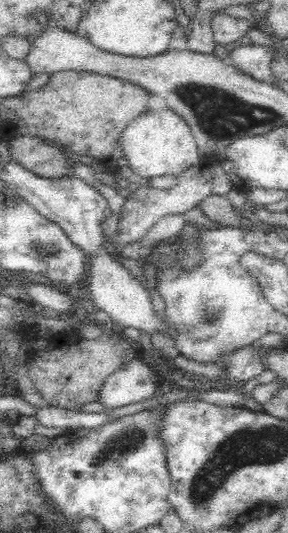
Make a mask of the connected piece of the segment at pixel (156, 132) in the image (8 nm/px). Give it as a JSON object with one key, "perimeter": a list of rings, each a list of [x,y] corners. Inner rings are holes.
{"perimeter":[[[148,108],[143,114],[139,113],[123,131],[120,144],[129,167],[137,175],[148,180],[156,176],[182,173],[202,163],[196,140],[188,124],[170,108],[161,111]]]}

